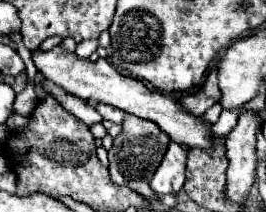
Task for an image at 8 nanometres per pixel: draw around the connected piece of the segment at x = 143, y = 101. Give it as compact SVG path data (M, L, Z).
M49 37L41 43L43 49L51 49L51 51L33 51L33 61L37 65L37 69L43 73L45 79L49 79L51 83L59 85L61 89L65 89L71 95L77 95L85 101L97 101L97 103L105 103L117 109L123 109L125 113L137 115L141 119L149 119L153 123L157 123L175 143L181 143L189 149L199 147L199 149L213 149L215 143L215 135L211 133L211 123L207 123L203 117L191 115L177 99L159 93L159 91L151 91L145 87L143 81L133 79L133 77L125 77L121 73L117 73L115 67L109 65L107 59L97 59L97 61L89 61L89 59L79 59L75 53L67 53L61 47L55 47L61 43L61 37Z

